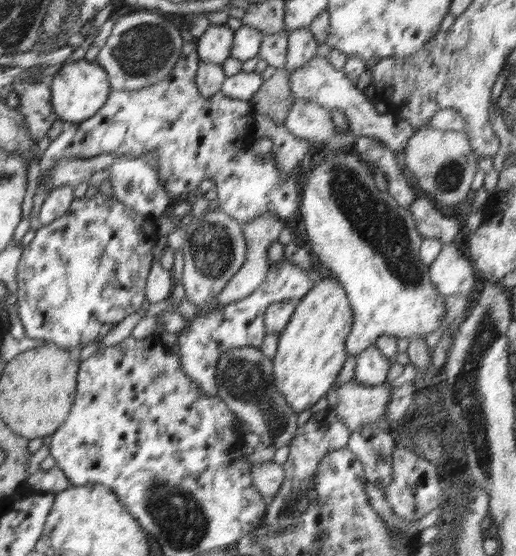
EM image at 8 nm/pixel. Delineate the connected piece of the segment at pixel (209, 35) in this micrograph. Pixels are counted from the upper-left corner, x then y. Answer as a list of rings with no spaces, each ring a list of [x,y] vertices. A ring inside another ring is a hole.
[[[210,24],[207,30],[198,38],[196,50],[200,62],[224,63],[230,57],[234,42],[234,32],[226,24]]]

